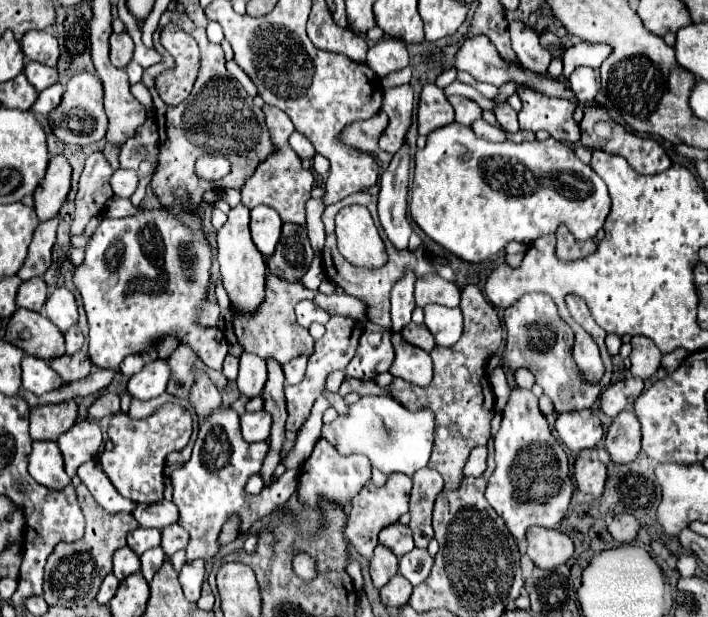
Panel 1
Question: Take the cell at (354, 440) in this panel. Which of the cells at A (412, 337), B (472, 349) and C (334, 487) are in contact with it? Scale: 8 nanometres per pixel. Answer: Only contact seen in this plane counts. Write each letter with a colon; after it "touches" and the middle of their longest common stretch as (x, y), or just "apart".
A: apart
B: touches (416, 410)
C: touches (349, 453)

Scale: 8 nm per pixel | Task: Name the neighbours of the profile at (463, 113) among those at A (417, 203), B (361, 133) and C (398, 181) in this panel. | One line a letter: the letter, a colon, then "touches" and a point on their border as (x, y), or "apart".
A: touches (461, 123)
B: apart
C: apart

